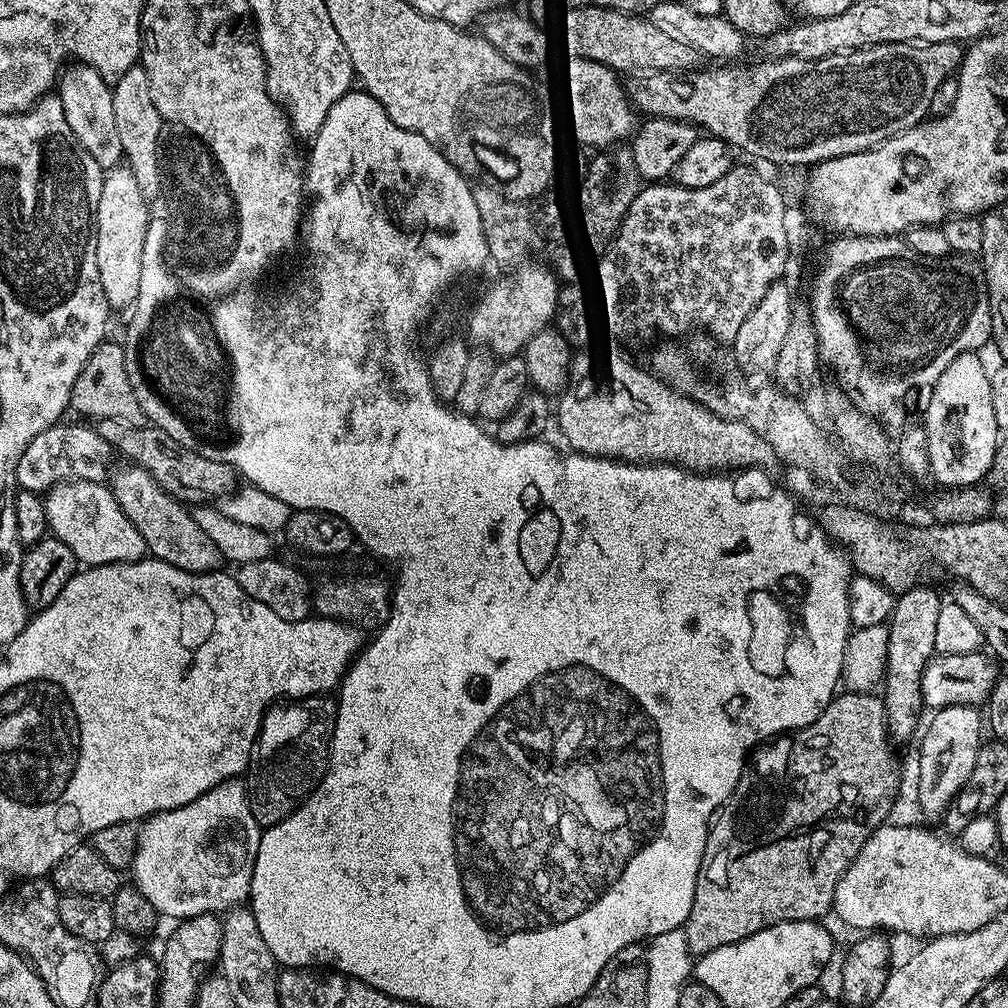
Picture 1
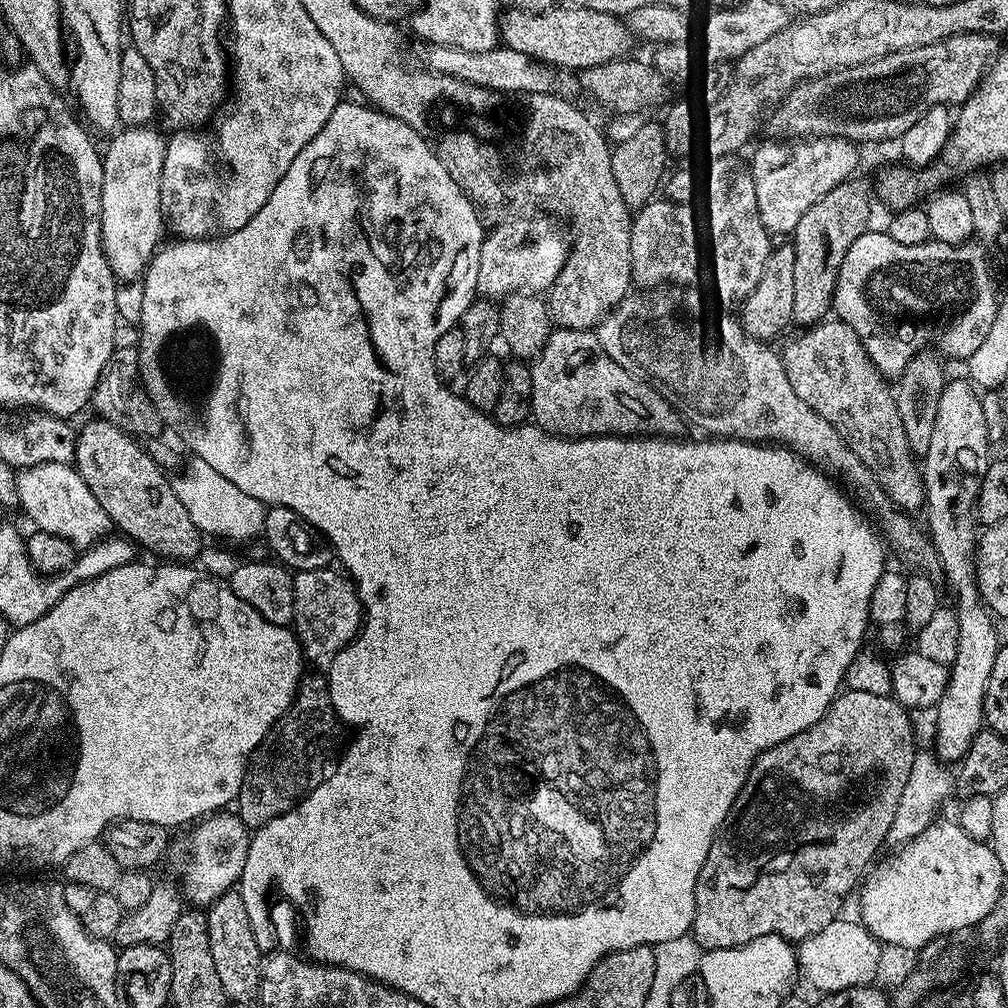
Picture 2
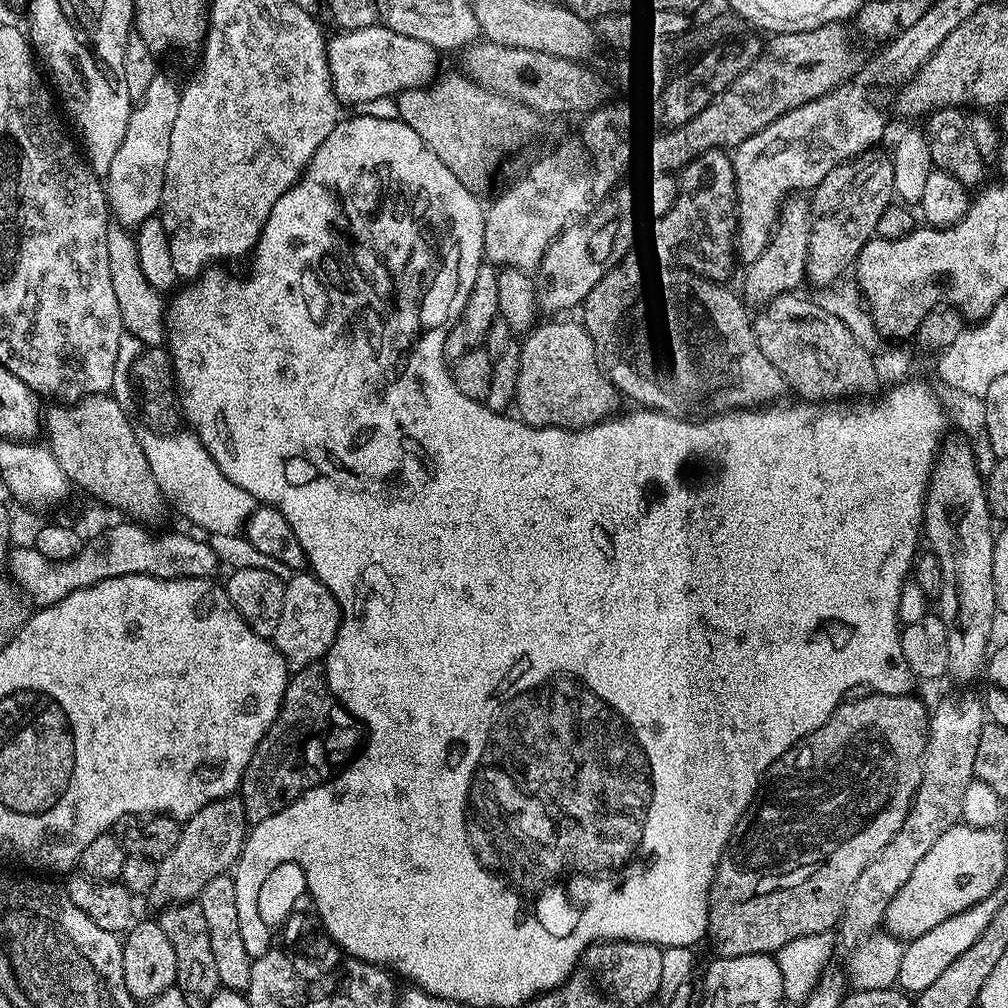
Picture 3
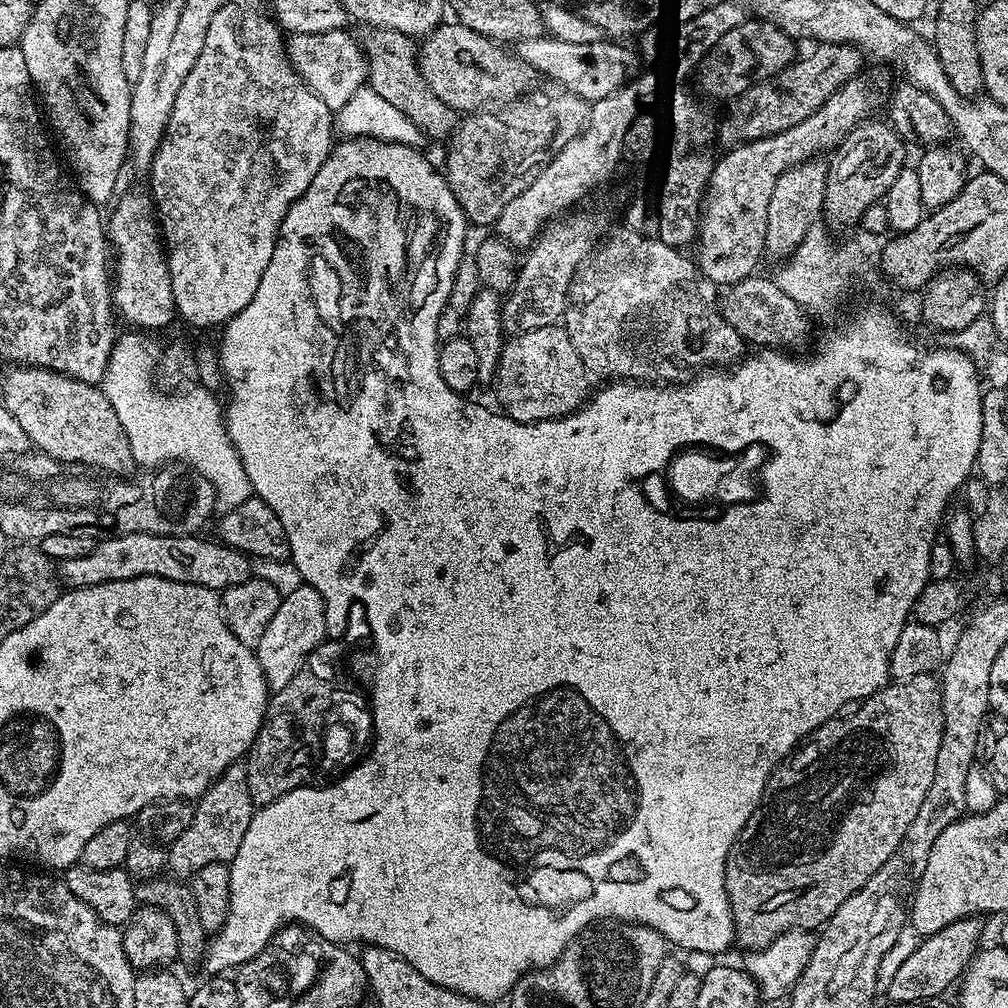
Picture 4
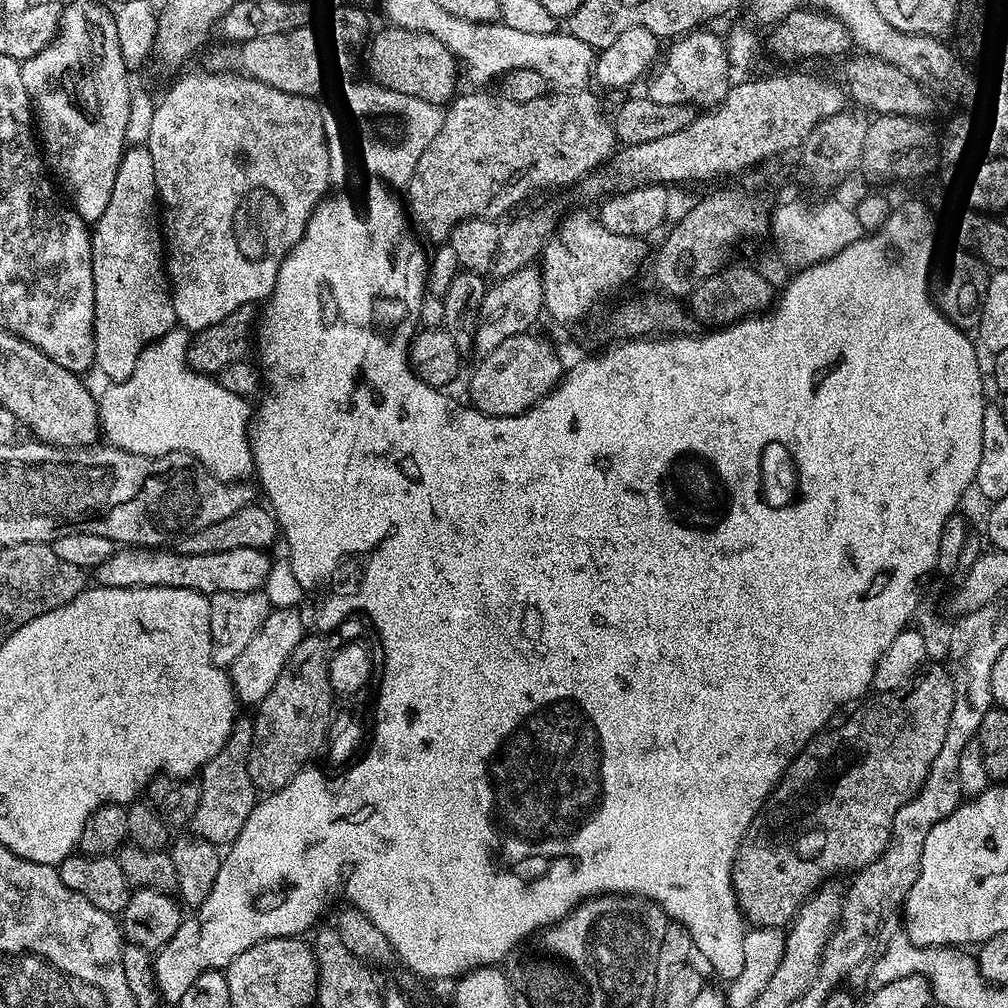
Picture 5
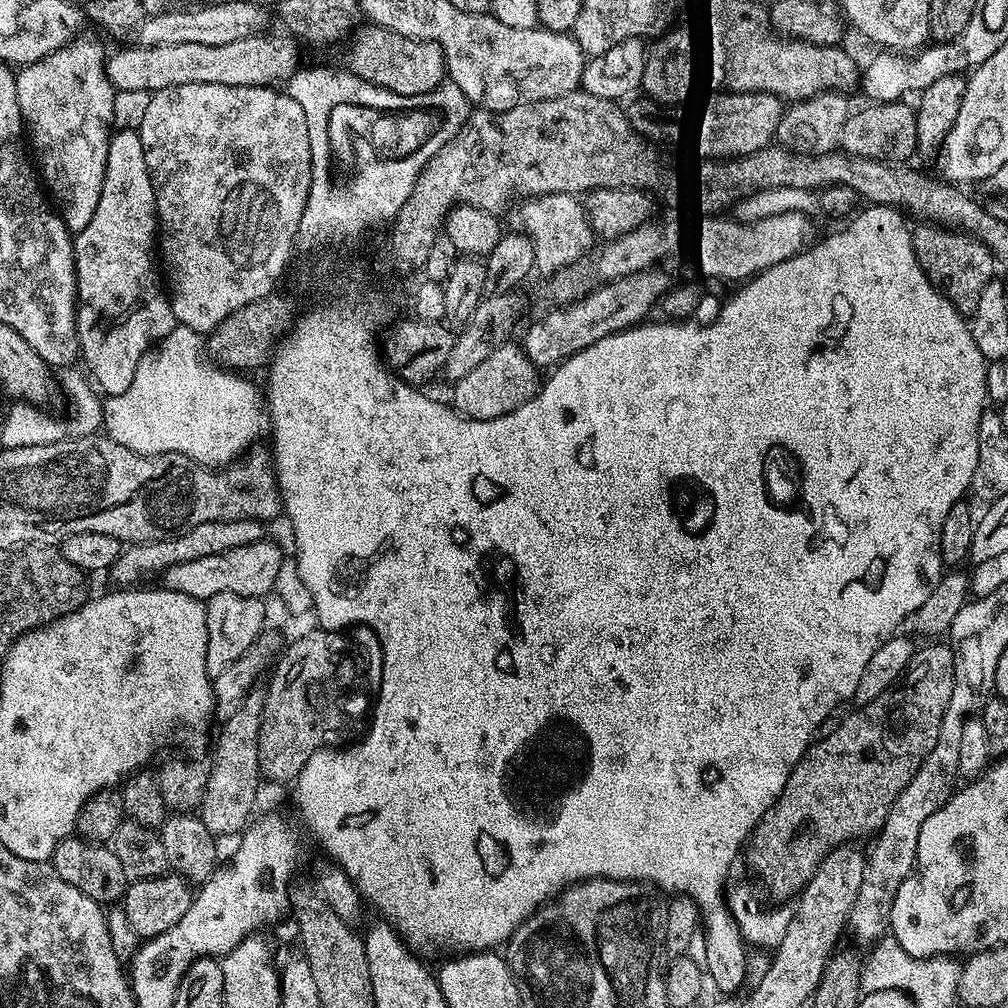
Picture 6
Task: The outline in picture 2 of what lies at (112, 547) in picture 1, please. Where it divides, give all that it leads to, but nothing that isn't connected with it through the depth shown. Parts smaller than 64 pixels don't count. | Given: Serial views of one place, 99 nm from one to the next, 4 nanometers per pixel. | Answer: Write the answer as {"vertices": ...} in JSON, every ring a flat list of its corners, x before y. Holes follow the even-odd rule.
{"vertices":[[39,464,16,472,19,507,46,534,66,538,77,550,83,550,104,539,113,531,112,520,102,510,98,498,90,494,90,486,82,482,72,464]]}

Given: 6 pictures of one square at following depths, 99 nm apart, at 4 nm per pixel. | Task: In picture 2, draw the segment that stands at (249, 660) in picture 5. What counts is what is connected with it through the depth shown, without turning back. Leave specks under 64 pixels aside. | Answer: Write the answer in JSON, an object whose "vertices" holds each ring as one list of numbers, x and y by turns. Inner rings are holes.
{"vertices":[[329,566,318,570,302,570,292,578,294,590,294,614,292,624,300,647,309,661,324,660,336,655,360,635,360,626,364,623,365,605,361,604,356,585,343,571,335,572]]}

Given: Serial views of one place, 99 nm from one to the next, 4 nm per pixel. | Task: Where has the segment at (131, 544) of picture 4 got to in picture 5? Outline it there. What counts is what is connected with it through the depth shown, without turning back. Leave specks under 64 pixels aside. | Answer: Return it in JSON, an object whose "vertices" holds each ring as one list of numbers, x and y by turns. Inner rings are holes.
{"vertices":[[143,546,121,547,110,558,106,558,106,562,102,562,102,566,98,566,94,570,94,576,96,576,95,583,102,588,149,588,150,586,174,586,175,588,181,588,182,590,194,590,195,592,202,592,205,594,211,594,213,592,259,592,264,587,266,578,272,569,273,562,273,557,262,548,239,548,238,550,226,550,225,552,203,552,202,554,184,553,179,550,173,550,173,552,164,551,168,550,157,550,156,548,145,548]]}

